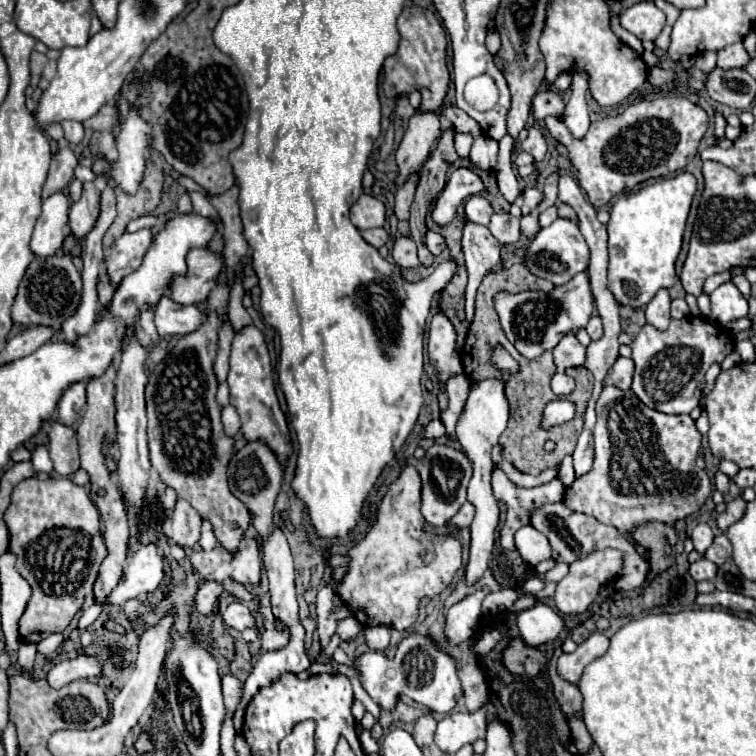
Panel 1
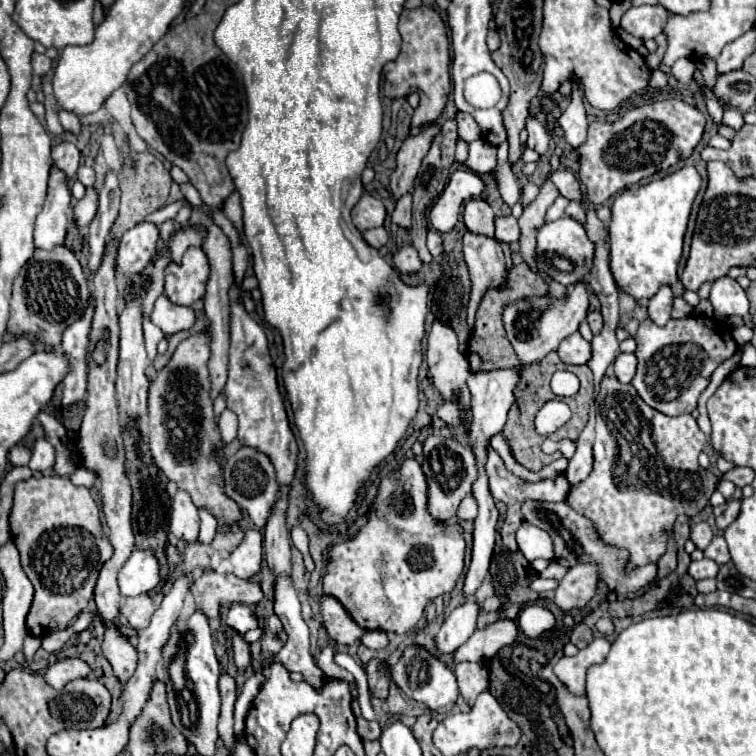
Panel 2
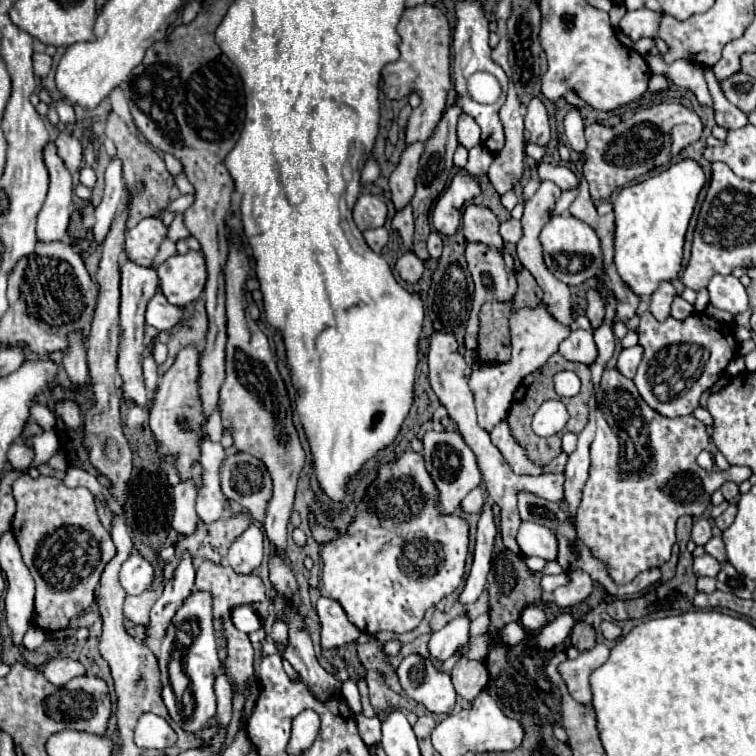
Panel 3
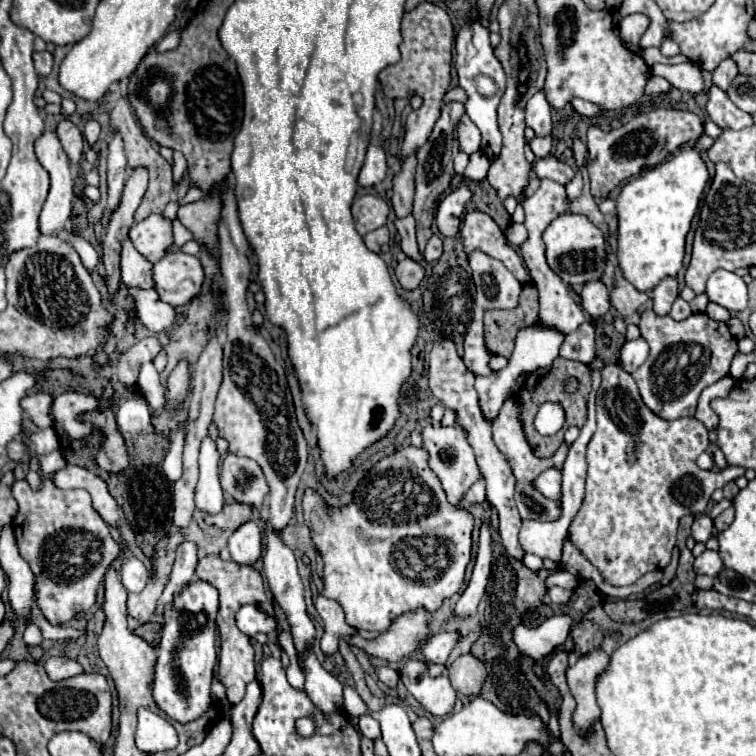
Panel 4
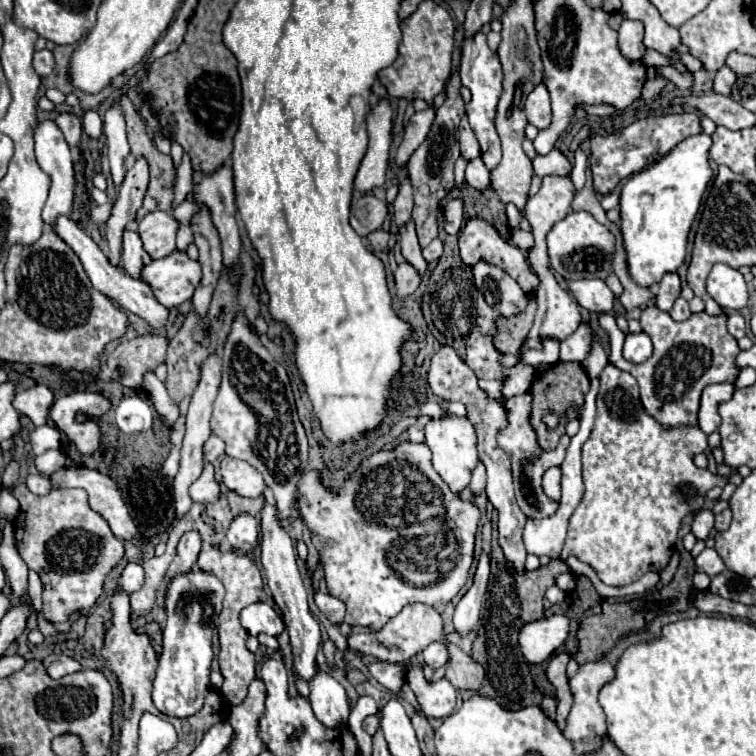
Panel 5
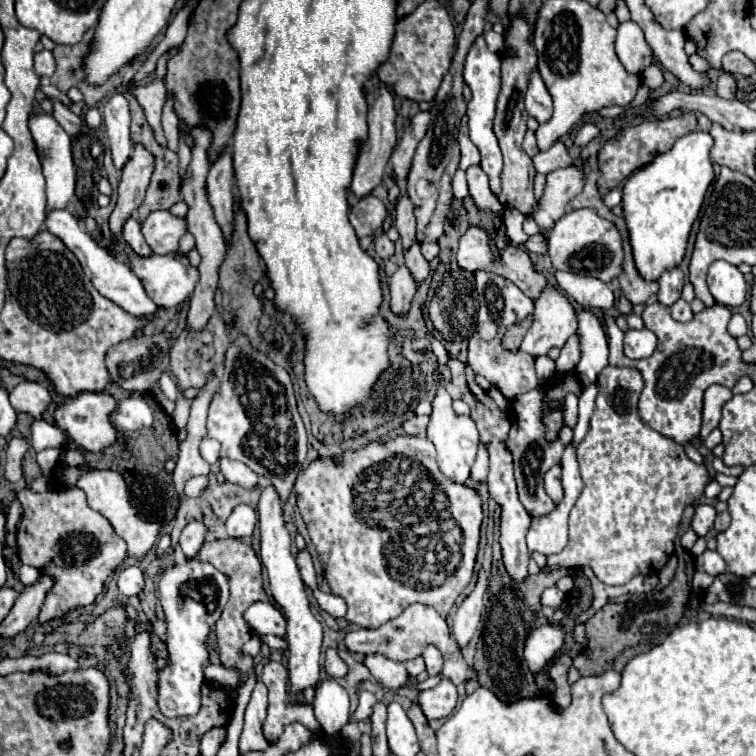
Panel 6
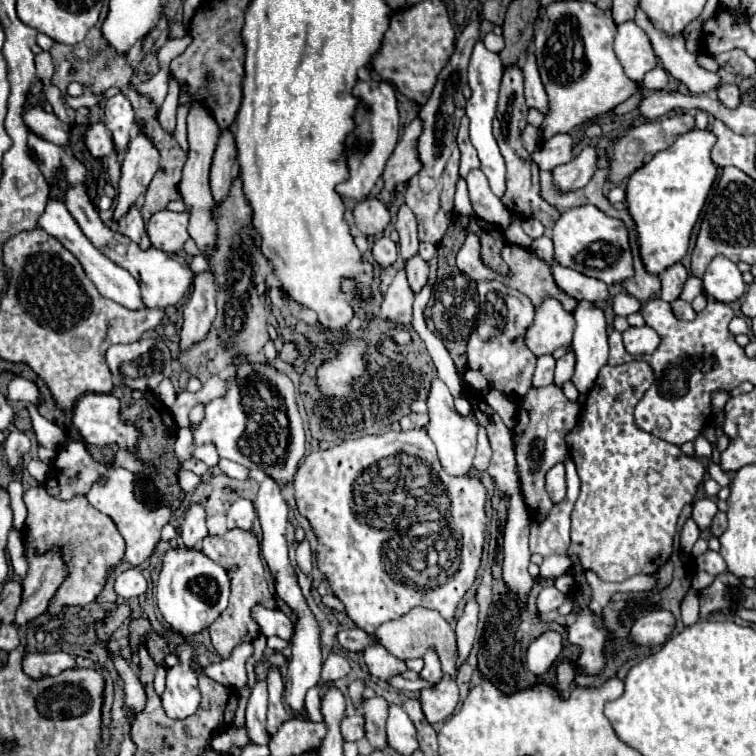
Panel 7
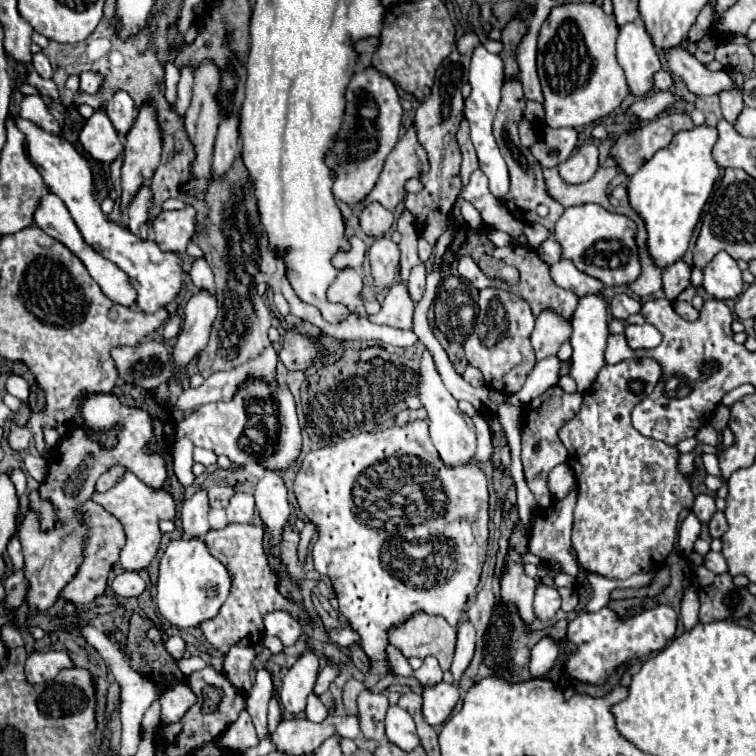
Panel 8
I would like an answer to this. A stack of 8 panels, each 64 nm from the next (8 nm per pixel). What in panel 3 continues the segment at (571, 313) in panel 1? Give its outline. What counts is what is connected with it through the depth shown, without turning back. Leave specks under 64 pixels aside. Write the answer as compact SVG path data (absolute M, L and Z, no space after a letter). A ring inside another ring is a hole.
M538 306L538 308L522 308L518 312L512 312L510 334L512 334L512 360L502 366L474 370L470 376L470 390L474 392L478 422L488 432L492 430L492 426L496 426L496 422L500 422L500 418L504 418L504 414L512 406L514 392L516 392L518 384L524 380L524 376L528 376L528 374L536 372L540 366L544 366L548 362L548 358L558 352L560 342L564 338L568 338L570 330L566 326L562 326L560 322L556 322L544 310L544 306Z

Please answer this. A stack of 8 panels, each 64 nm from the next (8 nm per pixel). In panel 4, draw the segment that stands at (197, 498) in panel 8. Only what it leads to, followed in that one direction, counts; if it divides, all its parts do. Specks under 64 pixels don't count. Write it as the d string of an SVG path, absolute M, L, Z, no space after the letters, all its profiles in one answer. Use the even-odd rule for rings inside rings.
M184 540L176 550L176 562L174 562L170 580L158 600L156 614L164 614L168 610L168 606L172 606L172 598L176 596L176 590L180 590L180 586L184 586L184 582L192 582L192 578L196 578L196 574L194 574L196 562L198 562L198 546L190 540Z

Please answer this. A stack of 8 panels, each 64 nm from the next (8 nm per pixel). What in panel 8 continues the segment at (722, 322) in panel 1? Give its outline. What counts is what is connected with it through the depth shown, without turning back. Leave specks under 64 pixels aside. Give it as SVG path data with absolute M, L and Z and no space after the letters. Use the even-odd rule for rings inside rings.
M718 252L712 258L712 262L704 268L702 286L710 296L718 300L738 298L744 290L744 282L742 282L742 272L736 260L726 252Z

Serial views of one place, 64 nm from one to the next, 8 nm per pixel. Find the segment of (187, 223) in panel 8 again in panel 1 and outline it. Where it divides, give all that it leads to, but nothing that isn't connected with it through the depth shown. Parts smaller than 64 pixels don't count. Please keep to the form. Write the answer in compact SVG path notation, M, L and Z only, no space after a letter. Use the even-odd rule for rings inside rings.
M142 228L138 232L126 232L122 234L112 248L108 250L104 258L104 268L110 274L112 282L122 282L128 274L140 268L144 254L154 242L154 232L150 228Z

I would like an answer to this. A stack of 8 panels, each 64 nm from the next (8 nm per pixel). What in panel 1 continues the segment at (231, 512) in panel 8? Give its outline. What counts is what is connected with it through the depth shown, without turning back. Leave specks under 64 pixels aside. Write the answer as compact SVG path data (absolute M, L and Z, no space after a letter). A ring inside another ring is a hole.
M244 538L242 546L232 558L232 578L240 584L258 584L260 580L260 550L258 550L258 540L256 538Z

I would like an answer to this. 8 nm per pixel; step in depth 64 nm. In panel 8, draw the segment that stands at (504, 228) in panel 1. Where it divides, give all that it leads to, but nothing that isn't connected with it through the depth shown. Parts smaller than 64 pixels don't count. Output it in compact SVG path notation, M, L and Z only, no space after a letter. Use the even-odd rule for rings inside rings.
M548 238L548 240L538 248L538 254L540 254L540 258L544 258L544 262L554 264L554 262L558 262L558 260L562 258L562 248L560 248L560 244L558 244L554 238Z

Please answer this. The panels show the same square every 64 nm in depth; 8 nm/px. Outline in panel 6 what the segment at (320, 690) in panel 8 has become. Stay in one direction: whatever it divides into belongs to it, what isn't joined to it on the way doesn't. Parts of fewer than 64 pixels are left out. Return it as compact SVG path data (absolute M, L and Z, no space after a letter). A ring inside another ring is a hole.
M334 648L326 650L326 664L324 670L330 678L342 678L344 674L348 674L348 664L338 656L338 652Z

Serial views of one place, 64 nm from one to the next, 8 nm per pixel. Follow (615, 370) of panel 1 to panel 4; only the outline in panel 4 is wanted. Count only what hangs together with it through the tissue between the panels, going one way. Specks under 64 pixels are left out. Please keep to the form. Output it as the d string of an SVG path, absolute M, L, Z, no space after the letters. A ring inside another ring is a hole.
M640 336L636 340L626 340L622 350L620 350L620 362L624 366L626 372L634 372L640 364L644 364L644 360L650 354L650 346L648 342Z

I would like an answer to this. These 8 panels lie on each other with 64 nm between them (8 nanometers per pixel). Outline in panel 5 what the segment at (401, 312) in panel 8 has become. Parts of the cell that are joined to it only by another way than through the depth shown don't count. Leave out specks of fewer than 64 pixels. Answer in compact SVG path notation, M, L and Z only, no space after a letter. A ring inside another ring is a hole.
M402 262L394 272L394 282L396 282L398 300L404 300L406 296L410 296L418 288L420 274L408 262Z

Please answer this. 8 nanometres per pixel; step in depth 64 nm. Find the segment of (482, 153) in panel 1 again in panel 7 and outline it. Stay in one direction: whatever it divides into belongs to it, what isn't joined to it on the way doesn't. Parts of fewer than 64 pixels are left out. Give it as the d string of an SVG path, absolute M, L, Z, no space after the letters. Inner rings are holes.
M472 170L470 172L470 184L468 184L468 192L470 192L470 200L474 204L474 210L478 214L478 218L502 226L502 230L506 230L512 224L512 216L508 212L508 208L502 204L502 200L498 196L492 194L488 180L484 176L482 170Z

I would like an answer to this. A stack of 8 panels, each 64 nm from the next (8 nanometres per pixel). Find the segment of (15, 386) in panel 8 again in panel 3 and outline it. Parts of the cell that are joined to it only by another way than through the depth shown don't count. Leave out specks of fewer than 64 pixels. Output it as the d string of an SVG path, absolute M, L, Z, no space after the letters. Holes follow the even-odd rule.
M32 402L30 404L30 416L42 426L42 430L54 430L56 428L56 416L52 414L52 410L42 404L42 402Z

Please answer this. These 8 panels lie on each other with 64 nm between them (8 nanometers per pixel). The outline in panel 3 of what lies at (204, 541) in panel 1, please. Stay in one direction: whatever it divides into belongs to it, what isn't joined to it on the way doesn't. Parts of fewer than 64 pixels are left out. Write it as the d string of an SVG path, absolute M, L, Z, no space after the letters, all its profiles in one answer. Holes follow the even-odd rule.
M202 478L202 486L196 500L196 512L204 522L212 522L222 518L224 514L224 494L220 490L218 478Z

